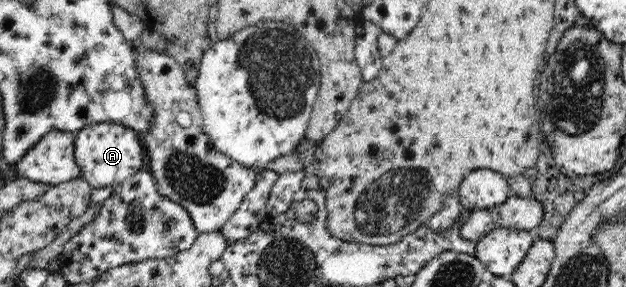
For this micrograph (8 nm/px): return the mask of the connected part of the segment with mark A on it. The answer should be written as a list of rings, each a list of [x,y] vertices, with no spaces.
[[[99,122],[75,133],[75,160],[81,169],[82,179],[93,188],[117,186],[144,170],[144,144],[141,134],[121,124]]]

